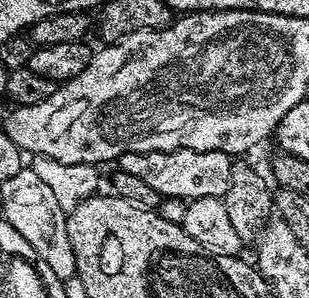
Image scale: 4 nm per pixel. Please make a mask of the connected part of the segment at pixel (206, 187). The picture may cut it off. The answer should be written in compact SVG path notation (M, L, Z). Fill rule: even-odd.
M148 151L147 153L123 153L119 160L120 170L134 177L143 177L151 189L164 198L181 198L186 201L199 197L222 198L227 193L234 160L222 151Z

